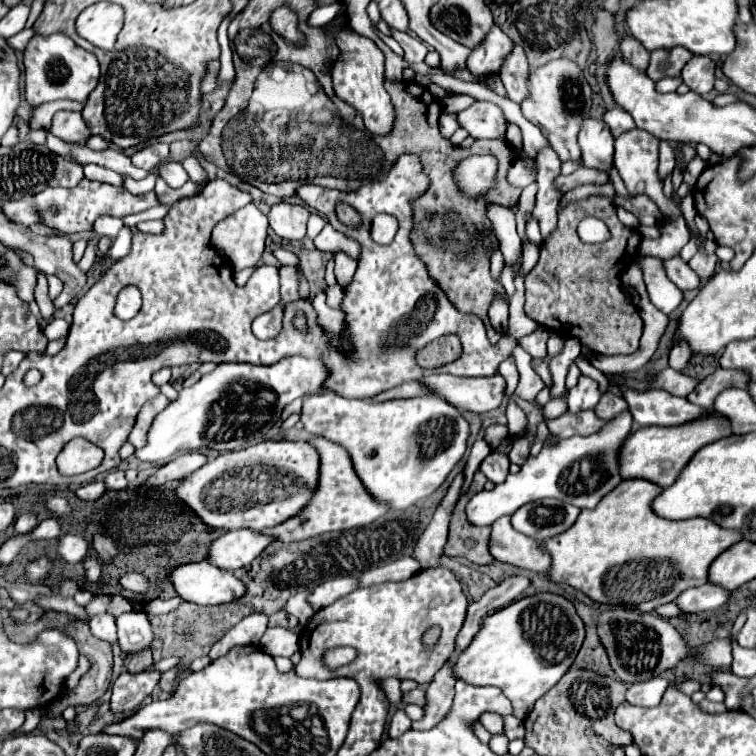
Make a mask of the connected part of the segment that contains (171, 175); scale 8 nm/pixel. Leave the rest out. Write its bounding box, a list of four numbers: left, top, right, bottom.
[159,163,189,187]

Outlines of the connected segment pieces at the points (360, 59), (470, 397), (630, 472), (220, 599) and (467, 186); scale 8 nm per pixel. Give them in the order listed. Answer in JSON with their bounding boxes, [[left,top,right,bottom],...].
[[333,33,393,133],[421,373,507,413],[621,409,733,487],[169,561,247,605],[453,155,497,199]]

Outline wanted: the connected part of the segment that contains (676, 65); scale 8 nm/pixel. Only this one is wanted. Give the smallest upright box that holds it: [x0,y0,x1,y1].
[647,47,691,81]

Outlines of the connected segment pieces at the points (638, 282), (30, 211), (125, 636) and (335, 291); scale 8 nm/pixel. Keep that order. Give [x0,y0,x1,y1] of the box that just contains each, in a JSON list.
[[621,263,647,297],[3,201,39,225],[117,611,153,653],[327,285,343,309]]

